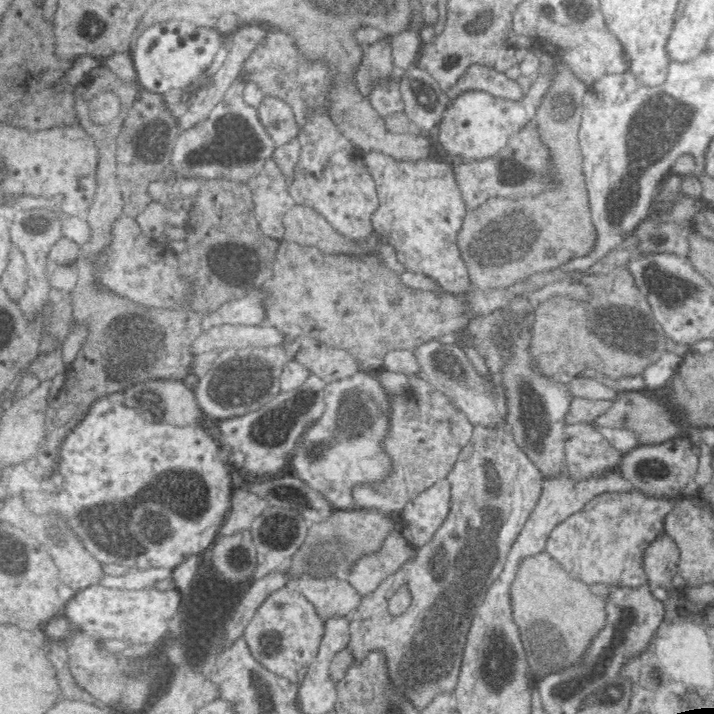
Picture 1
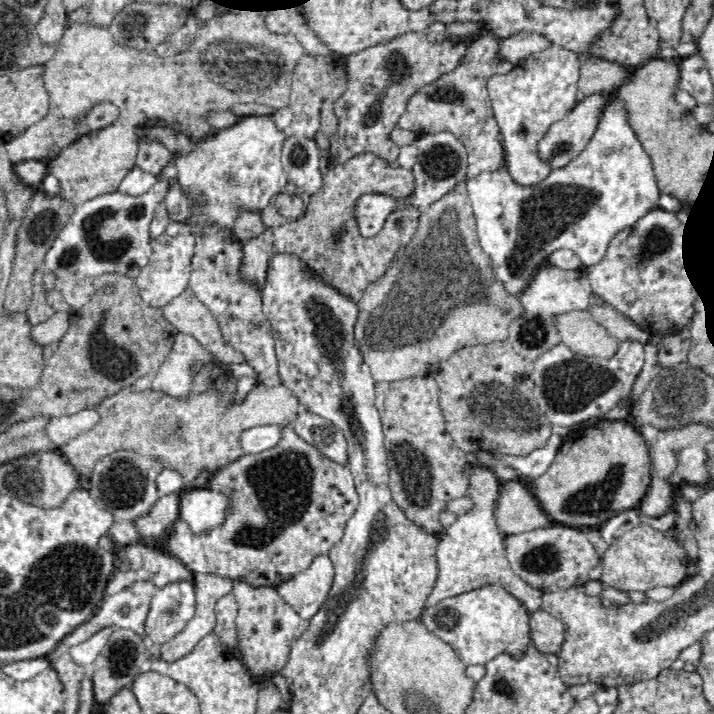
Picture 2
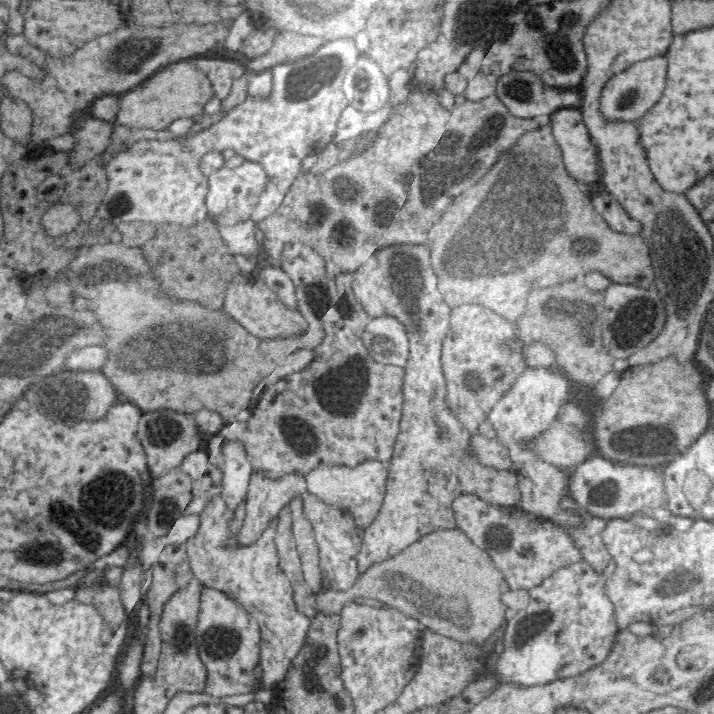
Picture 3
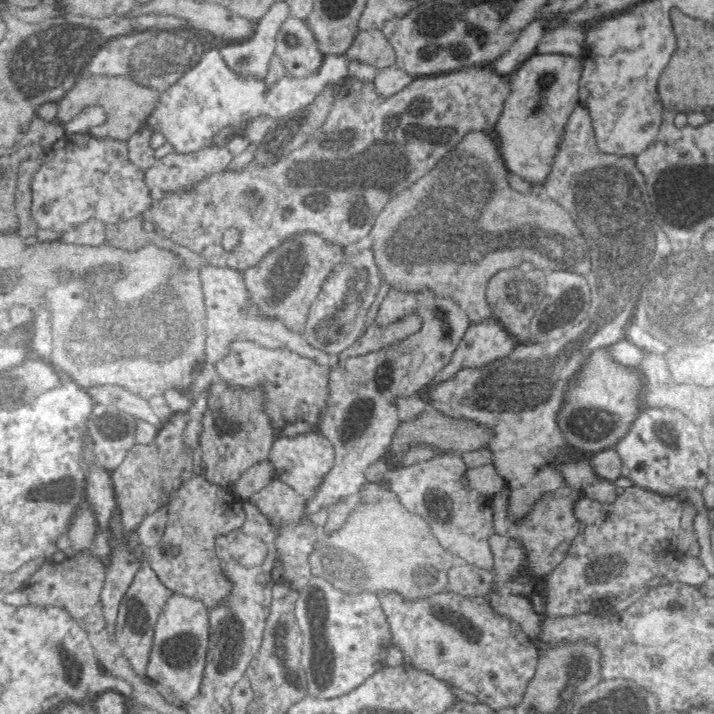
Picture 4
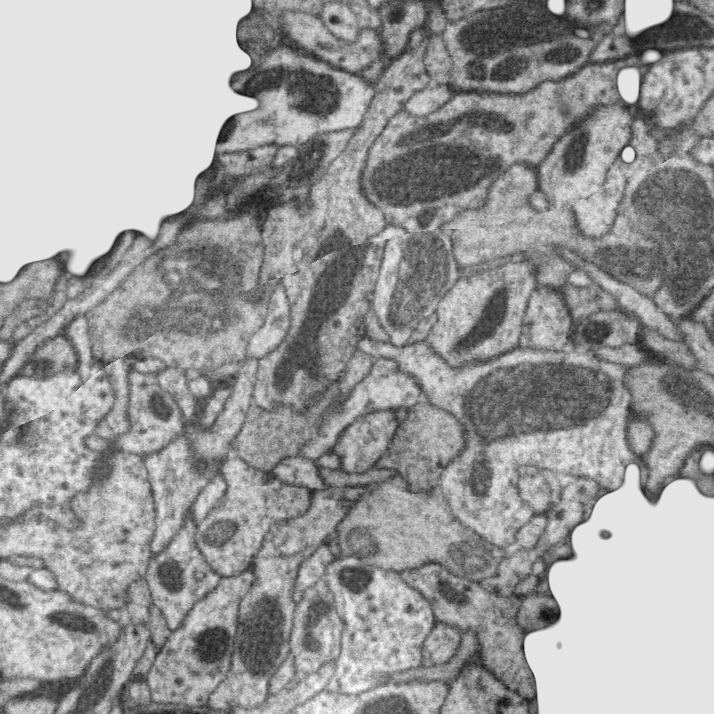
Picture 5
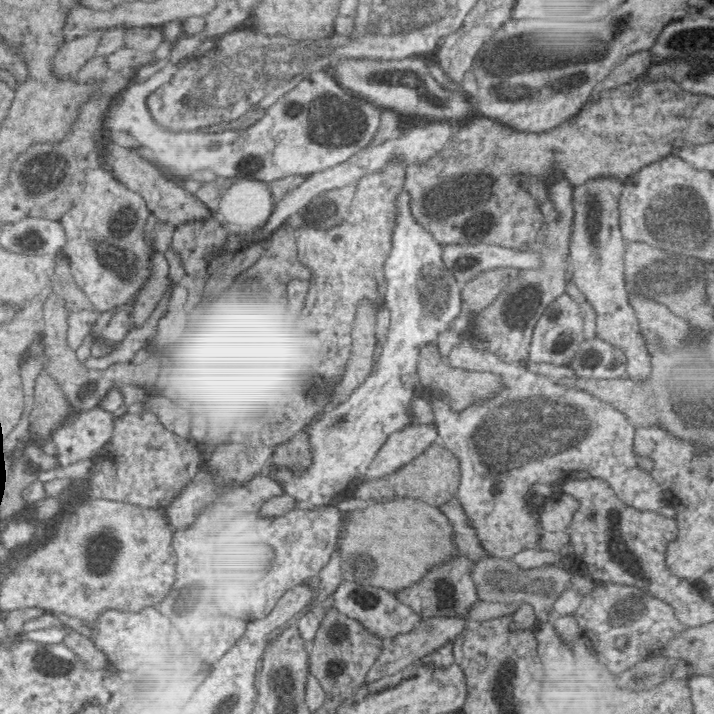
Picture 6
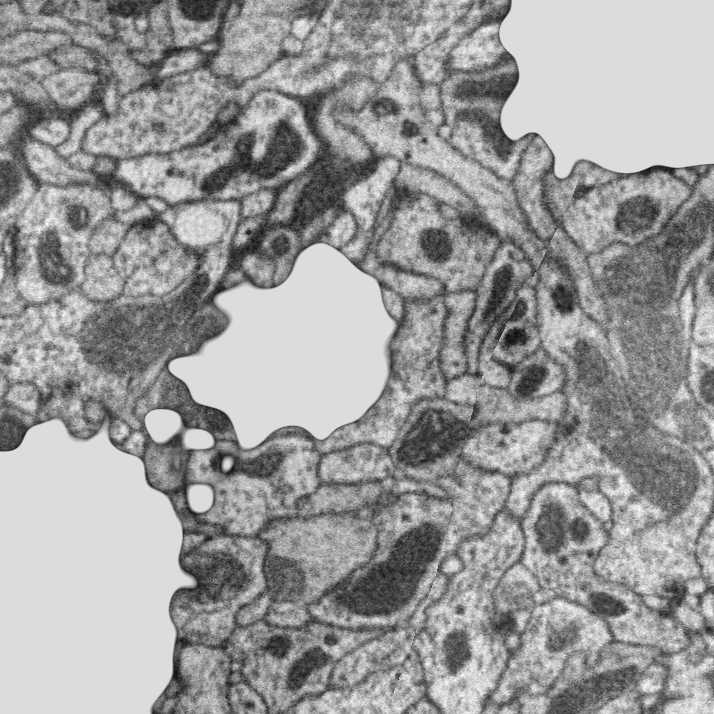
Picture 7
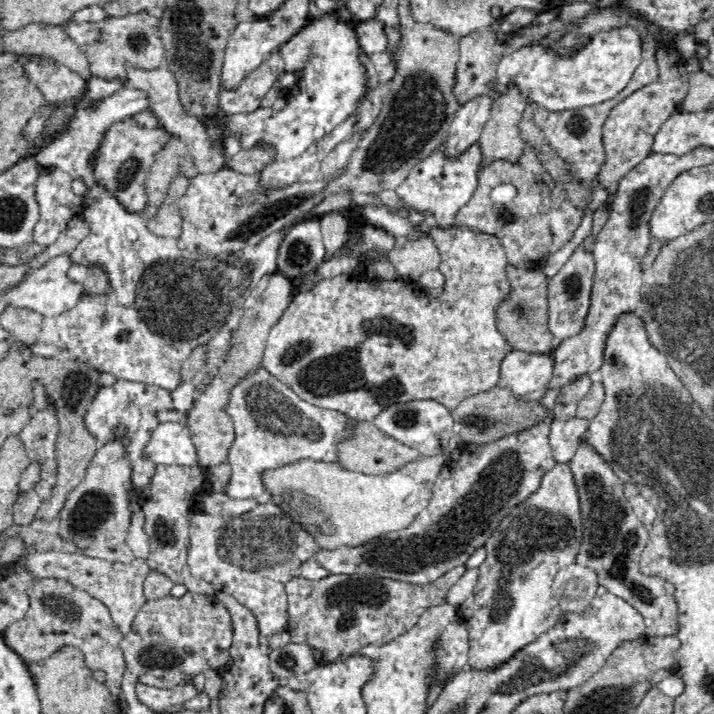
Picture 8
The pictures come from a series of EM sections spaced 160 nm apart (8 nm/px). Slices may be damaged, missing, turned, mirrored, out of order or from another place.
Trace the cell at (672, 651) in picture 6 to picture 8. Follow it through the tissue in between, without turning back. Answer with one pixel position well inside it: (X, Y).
(595, 713)

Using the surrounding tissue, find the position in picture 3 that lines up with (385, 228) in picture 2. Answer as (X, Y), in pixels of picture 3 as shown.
(464, 161)

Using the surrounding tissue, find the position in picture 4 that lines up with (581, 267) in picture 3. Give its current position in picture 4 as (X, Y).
(521, 255)

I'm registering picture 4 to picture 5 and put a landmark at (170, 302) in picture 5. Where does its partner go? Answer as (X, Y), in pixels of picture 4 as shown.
(130, 303)

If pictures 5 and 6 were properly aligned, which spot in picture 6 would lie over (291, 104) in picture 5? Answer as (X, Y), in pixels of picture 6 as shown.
(320, 139)

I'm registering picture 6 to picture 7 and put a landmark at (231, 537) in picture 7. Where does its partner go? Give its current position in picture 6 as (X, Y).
(280, 506)

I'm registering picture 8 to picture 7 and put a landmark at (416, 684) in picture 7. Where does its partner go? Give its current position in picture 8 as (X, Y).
(458, 682)

